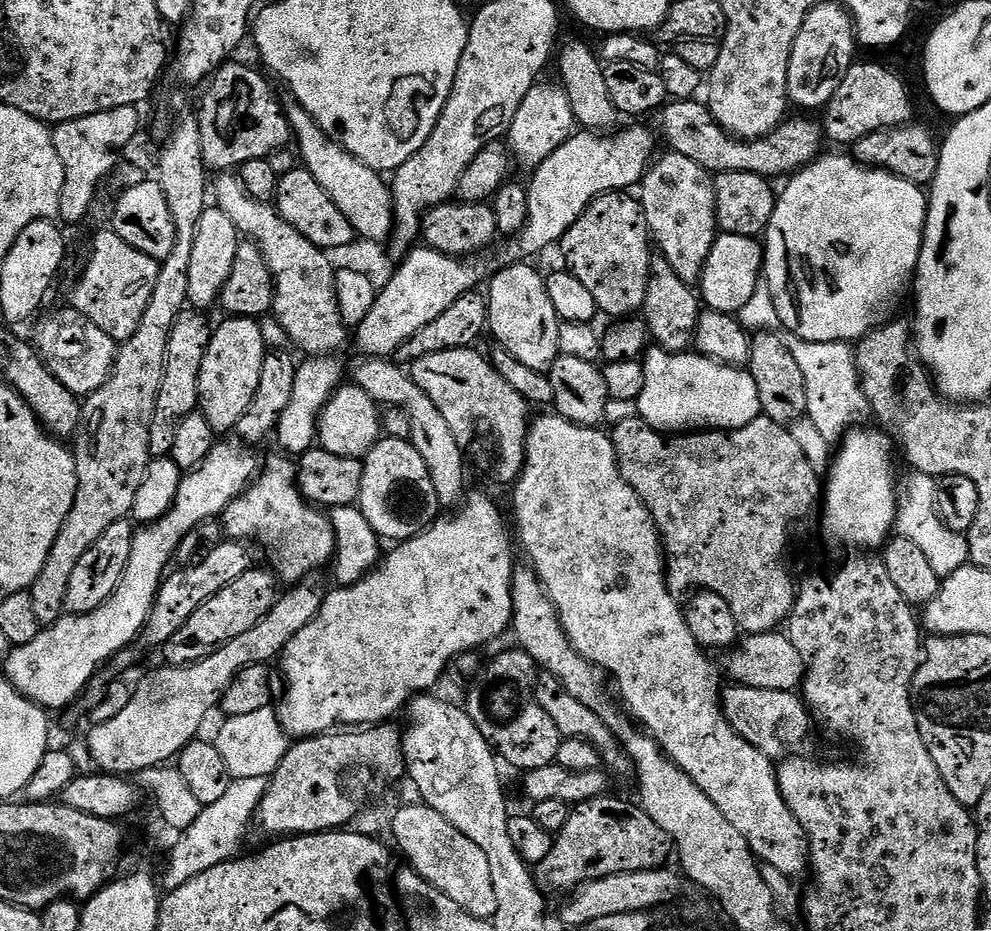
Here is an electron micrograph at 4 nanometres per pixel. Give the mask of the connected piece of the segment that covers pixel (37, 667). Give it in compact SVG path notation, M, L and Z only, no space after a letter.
M217 442L206 462L181 479L178 494L166 515L143 525L133 535L130 562L124 567L115 590L97 608L90 612L65 614L52 624L41 627L34 642L26 642L26 646L13 647L9 651L6 675L27 700L33 700L45 710L67 709L83 697L92 681L97 679L99 672L96 671L107 660L108 663L115 661L122 649L133 647L141 639L160 584L169 571L168 563L177 555L184 536L204 521L223 517L230 502L244 493L257 475L258 464L256 468L253 449L235 443Z

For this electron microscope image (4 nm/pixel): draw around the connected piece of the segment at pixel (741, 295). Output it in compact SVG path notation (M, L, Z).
M729 232L717 235L698 281L699 299L719 312L739 314L742 306L750 302L754 290L758 290L763 270L764 246L757 237Z

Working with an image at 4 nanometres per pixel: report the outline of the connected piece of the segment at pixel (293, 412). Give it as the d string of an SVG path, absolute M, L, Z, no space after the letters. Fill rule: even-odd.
M335 355L308 356L299 361L294 378L294 394L290 398L290 406L280 415L280 423L276 425L275 439L280 439L280 444L289 457L299 458L309 452L318 440L320 415L324 412L328 400L341 387L345 379L344 368L336 361Z

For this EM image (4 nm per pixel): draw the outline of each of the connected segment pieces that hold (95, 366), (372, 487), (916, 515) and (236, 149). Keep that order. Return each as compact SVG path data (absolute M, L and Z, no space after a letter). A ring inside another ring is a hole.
M65 308L66 310L56 312L48 319L44 316L37 321L34 344L42 361L54 376L72 393L86 398L108 381L113 362L116 361L118 344L105 331L88 321L79 320L80 315L75 308Z
M411 439L381 440L363 457L364 474L362 476L362 490L358 507L360 513L370 522L370 526L376 531L377 537L385 541L403 542L422 534L441 515L442 509L438 502L438 494L434 491L434 481L430 479L430 470L426 470L426 462L422 462L422 454L414 450Z
M916 474L913 477L908 484L908 489L905 492L903 489L899 497L895 531L899 535L910 538L910 542L914 542L922 549L922 555L930 561L934 574L938 574L941 578L954 574L954 570L969 567L969 537L963 532L950 530L950 526L942 522L936 505L936 480L928 474Z
M225 62L216 69L207 85L204 105L198 108L204 166L217 168L220 174L239 169L246 162L267 160L272 153L287 149L292 140L287 111L282 110L282 104L280 108L275 90L268 85L269 77L236 63Z

